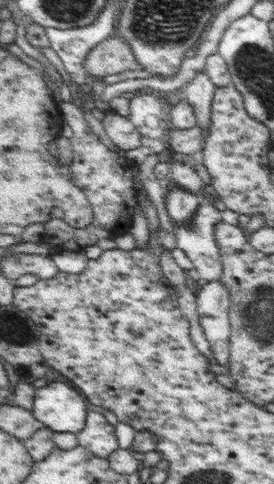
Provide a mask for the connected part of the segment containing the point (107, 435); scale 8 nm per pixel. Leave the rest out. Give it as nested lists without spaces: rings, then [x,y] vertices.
[[[98,412],[87,413],[85,428],[76,436],[78,446],[89,449],[97,458],[108,459],[119,448],[116,427],[109,424],[105,416]]]

